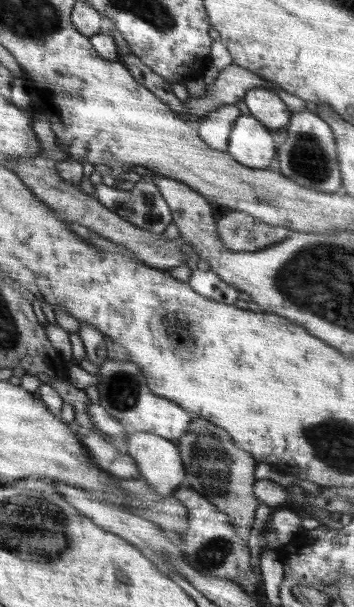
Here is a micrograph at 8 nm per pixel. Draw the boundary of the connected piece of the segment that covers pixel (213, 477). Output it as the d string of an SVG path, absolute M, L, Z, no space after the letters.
M195 417L191 420L185 436L179 437L177 449L185 471L185 478L180 483L181 488L193 488L207 502L215 505L231 519L235 533L245 541L253 527L255 512L260 502L253 496L253 486L257 462L253 455L239 449L227 432L209 421Z

